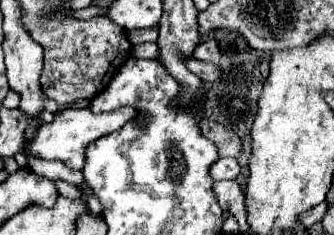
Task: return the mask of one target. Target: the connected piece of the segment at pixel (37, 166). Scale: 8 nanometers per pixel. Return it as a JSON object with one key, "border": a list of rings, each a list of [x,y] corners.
{"border":[[[28,156],[28,168],[38,176],[44,176],[50,180],[64,180],[78,188],[82,188],[82,184],[86,184],[84,174],[80,170],[72,170],[60,160],[42,160],[38,156]]]}

